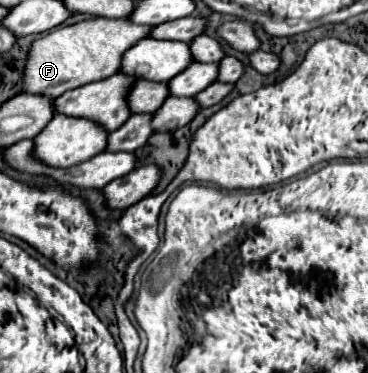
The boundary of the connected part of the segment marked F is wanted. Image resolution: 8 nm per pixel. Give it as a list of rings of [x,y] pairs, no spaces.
[[[92,17],[74,25],[58,27],[48,35],[32,41],[28,59],[22,73],[20,93],[58,97],[70,89],[102,81],[114,75],[120,67],[120,59],[126,49],[130,49],[138,39],[148,37],[152,27],[134,25],[126,19],[104,19]]]

